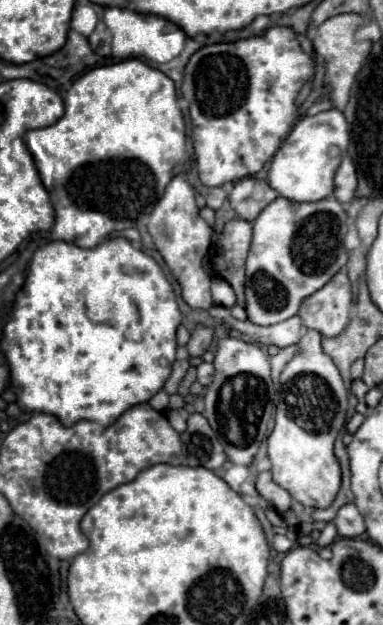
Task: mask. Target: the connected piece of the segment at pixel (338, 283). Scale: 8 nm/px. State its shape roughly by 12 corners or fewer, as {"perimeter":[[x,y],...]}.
{"perimeter":[[336,273],[304,299],[298,317],[322,337],[350,321],[352,289]]}

